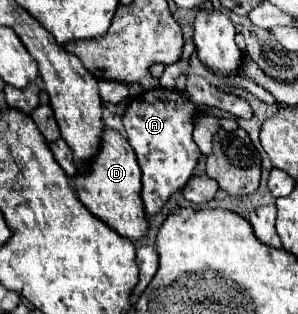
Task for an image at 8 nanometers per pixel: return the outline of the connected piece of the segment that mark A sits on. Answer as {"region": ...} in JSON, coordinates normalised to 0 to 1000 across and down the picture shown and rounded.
{"region":[[[634,232],[621,283],[554,283],[520,277],[473,303],[460,303],[413,360],[413,404],[426,417],[433,462],[446,468],[466,532],[480,545],[480,646],[493,691],[520,685],[554,640],[601,602],[621,596],[634,564],[648,557],[661,513],[674,500],[668,468],[648,449],[648,398],[668,347],[728,341],[742,354],[768,354],[809,379],[842,379],[849,347],[842,334],[782,303],[755,296],[735,277],[701,271],[681,245]]]}

